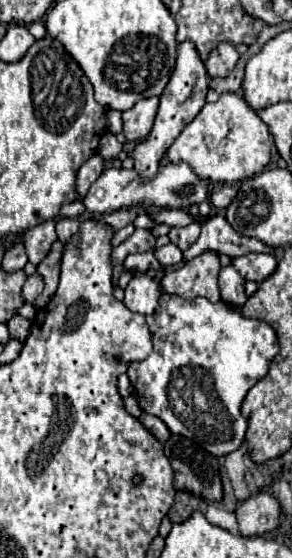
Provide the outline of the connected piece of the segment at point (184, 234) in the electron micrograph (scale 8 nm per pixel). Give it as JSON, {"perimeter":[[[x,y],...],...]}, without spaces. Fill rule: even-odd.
{"perimeter":[[[192,222],[182,228],[170,228],[168,236],[170,236],[170,242],[174,242],[180,250],[186,250],[190,244],[198,240],[198,234],[200,234],[200,224]]]}

